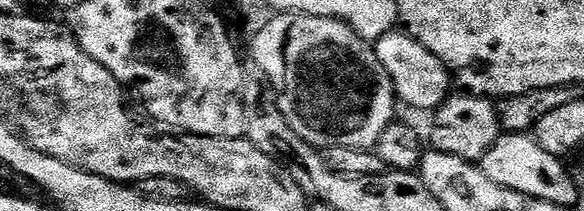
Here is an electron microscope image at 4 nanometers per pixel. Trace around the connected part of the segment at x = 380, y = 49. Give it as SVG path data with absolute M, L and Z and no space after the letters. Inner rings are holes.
M393 30L375 41L374 47L378 54L378 62L382 62L386 74L390 74L401 105L409 104L420 112L432 114L448 99L454 88L453 77L440 59L430 54L426 46L422 46L422 42L418 42L403 30Z

